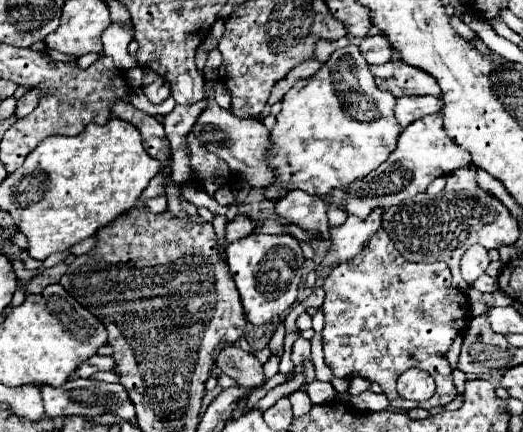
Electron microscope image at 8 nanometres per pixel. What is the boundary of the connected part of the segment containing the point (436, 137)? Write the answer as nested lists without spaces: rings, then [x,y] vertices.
[[[433,113],[433,115],[417,119],[407,129],[403,129],[397,141],[397,149],[389,155],[389,159],[383,165],[379,165],[373,173],[369,173],[365,179],[355,181],[349,187],[349,191],[333,191],[331,201],[335,205],[343,205],[349,215],[367,217],[377,207],[389,209],[407,197],[423,193],[425,187],[433,179],[441,175],[449,175],[451,171],[465,167],[465,165],[471,165],[471,155],[463,151],[461,147],[457,147],[445,135],[441,127],[441,115]]]

